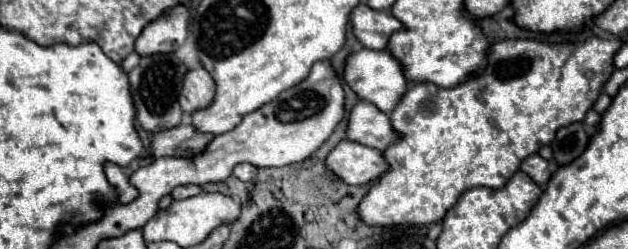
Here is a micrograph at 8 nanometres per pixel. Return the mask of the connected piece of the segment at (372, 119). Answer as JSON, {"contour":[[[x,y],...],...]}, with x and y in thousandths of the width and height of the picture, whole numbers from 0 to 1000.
{"contour":[[[573,406],[561,430],[551,494],[551,558],[611,606],[634,558],[621,502],[621,470],[605,454],[592,414]]]}

